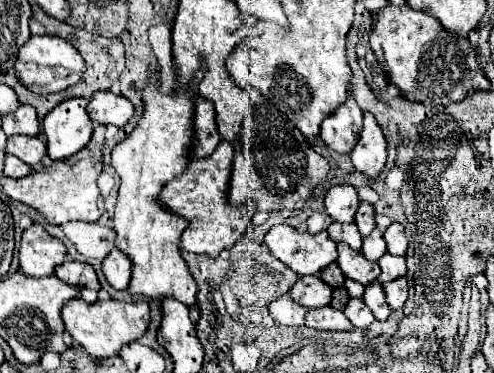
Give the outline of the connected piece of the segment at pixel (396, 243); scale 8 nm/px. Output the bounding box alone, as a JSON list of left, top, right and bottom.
[383,222,407,256]

